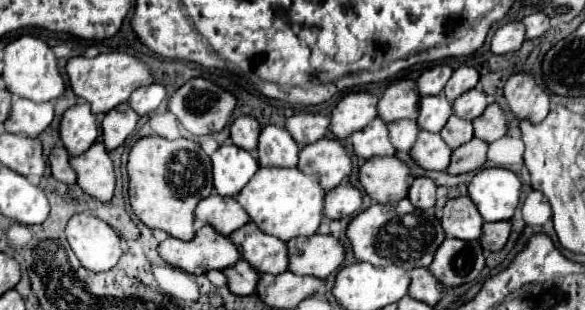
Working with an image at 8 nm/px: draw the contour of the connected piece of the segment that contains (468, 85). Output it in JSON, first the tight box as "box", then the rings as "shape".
{"box":[444,66,478,102],"shape":[[[460,66],[458,70],[454,70],[452,78],[448,80],[444,94],[450,102],[454,102],[460,94],[464,94],[466,90],[472,90],[476,86],[478,86],[478,70],[472,66]]]}

